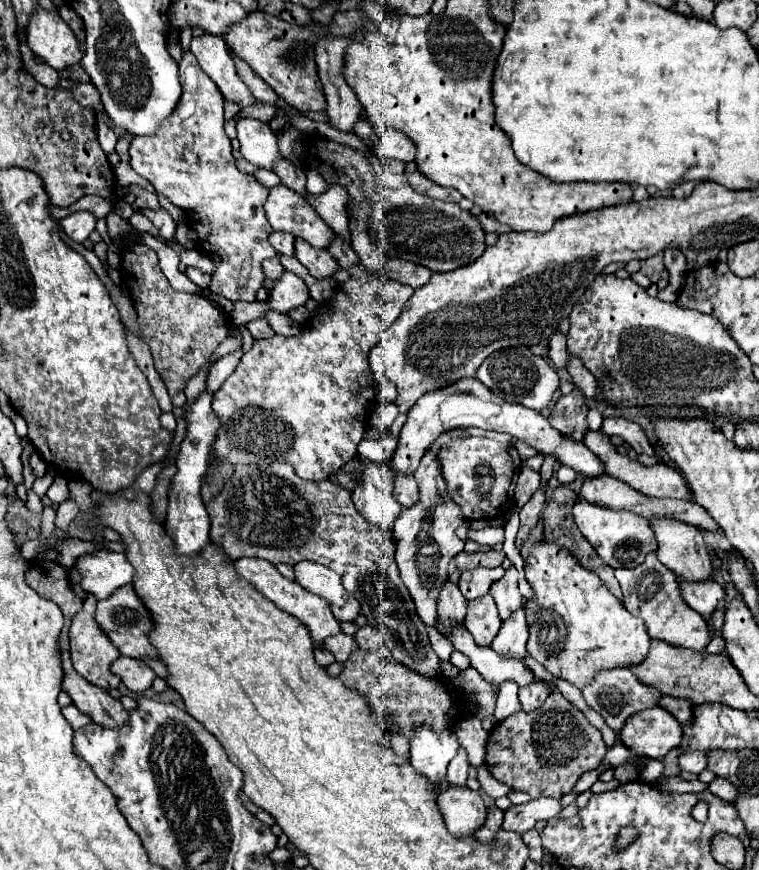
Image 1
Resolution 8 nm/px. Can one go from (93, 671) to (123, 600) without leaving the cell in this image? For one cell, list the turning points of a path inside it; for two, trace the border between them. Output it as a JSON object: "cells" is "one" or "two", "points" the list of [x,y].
{"cells":"two","points":[[98,600],[96,619],[107,633],[109,640],[119,649],[121,655]]}

